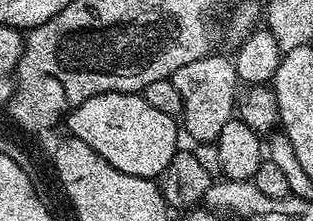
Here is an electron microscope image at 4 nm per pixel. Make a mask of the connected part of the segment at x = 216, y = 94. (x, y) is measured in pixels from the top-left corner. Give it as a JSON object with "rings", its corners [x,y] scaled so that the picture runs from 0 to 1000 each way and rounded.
{"rings":[[[696,240],[642,258],[629,276],[604,276],[604,294],[578,294],[565,330],[546,339],[553,385],[578,430],[578,575],[610,638],[623,647],[681,647],[706,620],[706,584],[744,534],[757,502],[751,425],[770,403],[748,281]]]}

